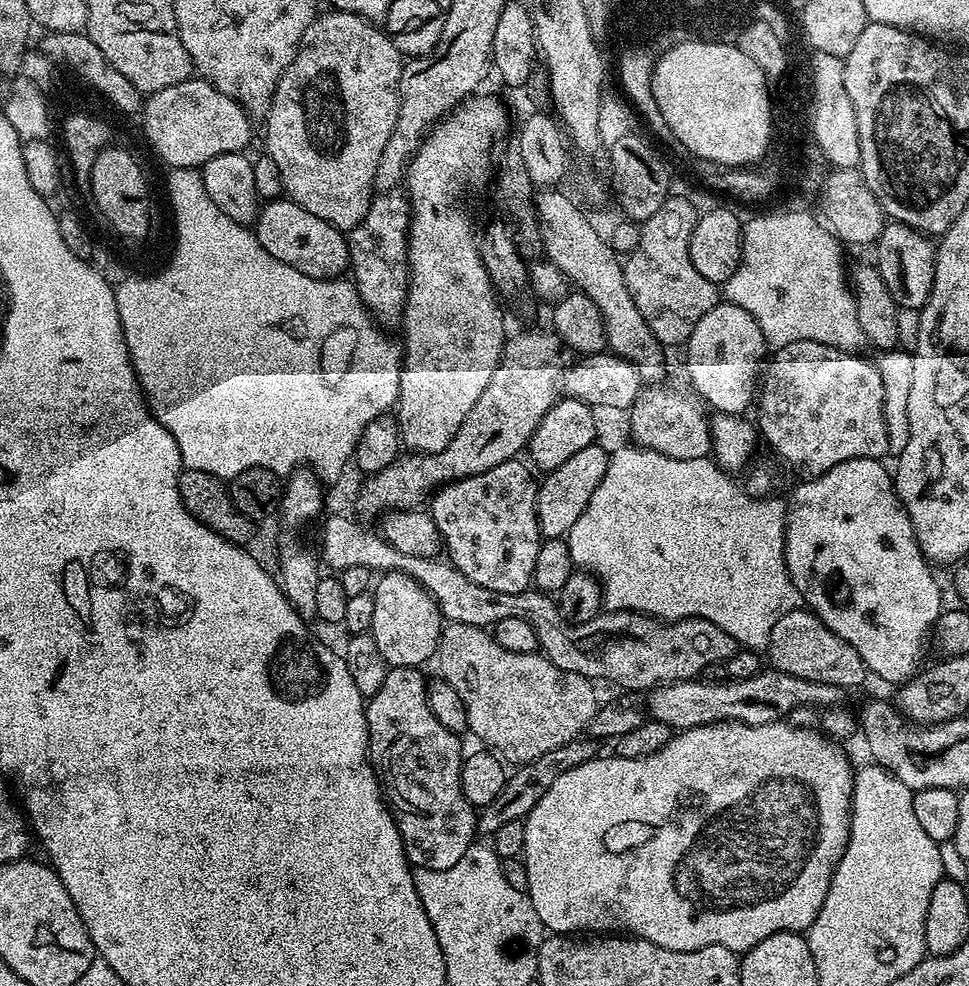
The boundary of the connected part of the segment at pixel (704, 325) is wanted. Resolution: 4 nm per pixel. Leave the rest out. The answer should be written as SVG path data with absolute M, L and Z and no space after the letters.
M718 302L706 314L702 314L702 318L694 326L694 330L690 334L690 338L688 339L686 345L686 351L688 351L688 378L690 380L688 382L690 383L692 390L703 398L705 405L707 405L709 409L715 410L717 413L726 416L739 416L741 414L747 413L746 410L751 406L751 404L753 407L754 397L758 392L758 381L762 376L762 365L766 360L766 352L764 356L764 348L766 349L766 341L755 318L751 316L751 314L749 314L746 310L742 310L742 306L734 306L731 302Z

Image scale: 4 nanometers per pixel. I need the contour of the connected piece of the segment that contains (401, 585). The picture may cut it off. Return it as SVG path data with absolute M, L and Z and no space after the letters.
M385 572L375 581L371 594L374 598L374 622L370 634L374 642L378 642L378 651L389 668L420 668L431 656L433 659L437 655L442 631L440 607L418 581L404 572Z

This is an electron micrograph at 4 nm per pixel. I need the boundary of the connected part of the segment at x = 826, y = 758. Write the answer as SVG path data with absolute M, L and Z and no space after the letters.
M725 722L723 724L707 724L697 728L685 728L677 731L662 750L658 750L649 756L642 758L622 758L615 754L609 756L601 755L594 760L586 761L582 766L574 766L574 770L566 770L566 774L559 776L538 798L538 806L530 810L530 814L524 820L526 826L526 842L524 843L524 872L528 875L528 888L526 895L532 900L534 910L538 910L538 918L544 923L545 929L552 934L608 934L613 931L615 924L621 924L633 937L654 942L654 946L666 946L666 950L698 950L702 946L726 946L726 950L737 954L749 952L762 938L770 938L770 934L779 932L799 932L803 933L818 918L818 910L822 910L822 902L826 902L826 890L830 890L830 878L842 858L842 854L848 845L850 838L850 809L852 806L852 778L854 775L854 764L848 761L848 756L843 752L841 745L833 740L831 736L825 736L823 731L815 728L796 727L789 722L777 722L775 724L738 724L735 722Z

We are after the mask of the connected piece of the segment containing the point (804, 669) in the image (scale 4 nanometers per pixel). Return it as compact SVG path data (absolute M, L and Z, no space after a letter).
M803 607L794 609L790 614L782 614L770 630L770 642L766 656L772 659L771 667L778 672L785 672L794 678L804 678L806 682L818 682L838 686L845 690L856 688L866 677L866 669L858 650L850 646L834 630L830 630L817 617L815 612Z

